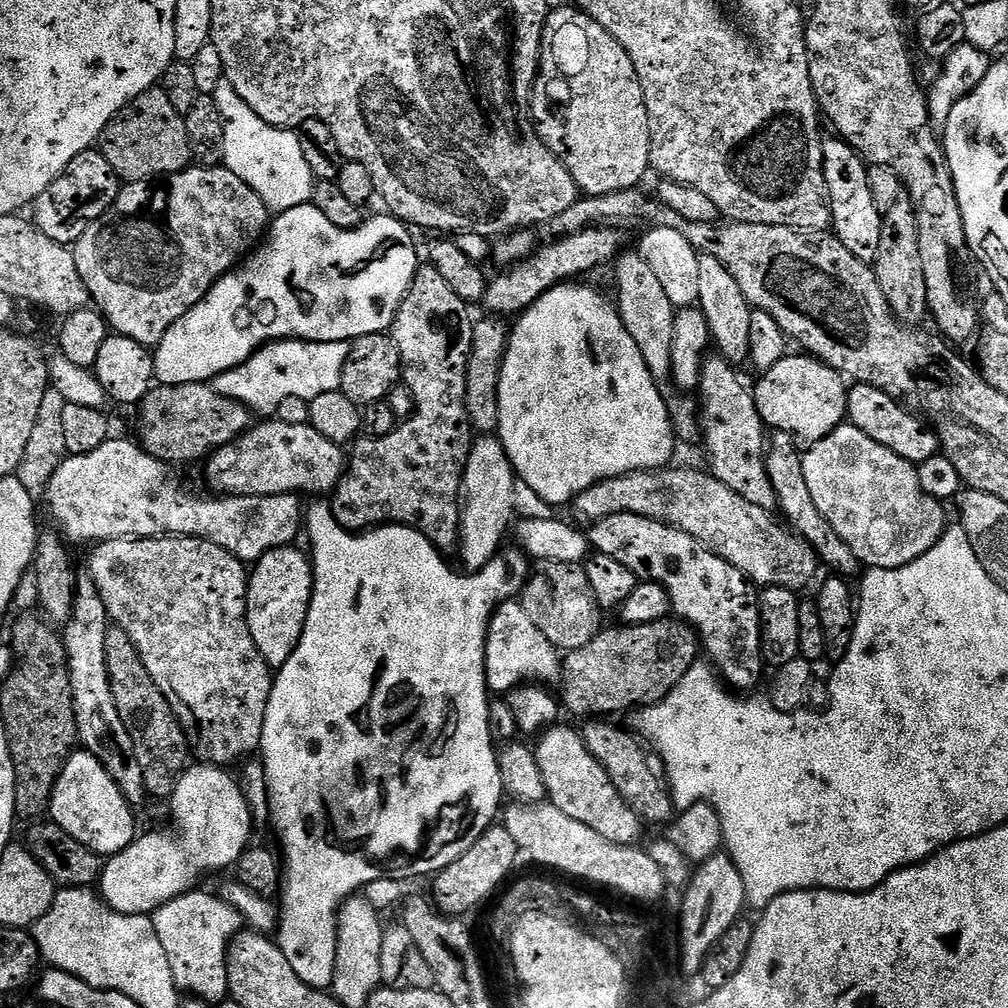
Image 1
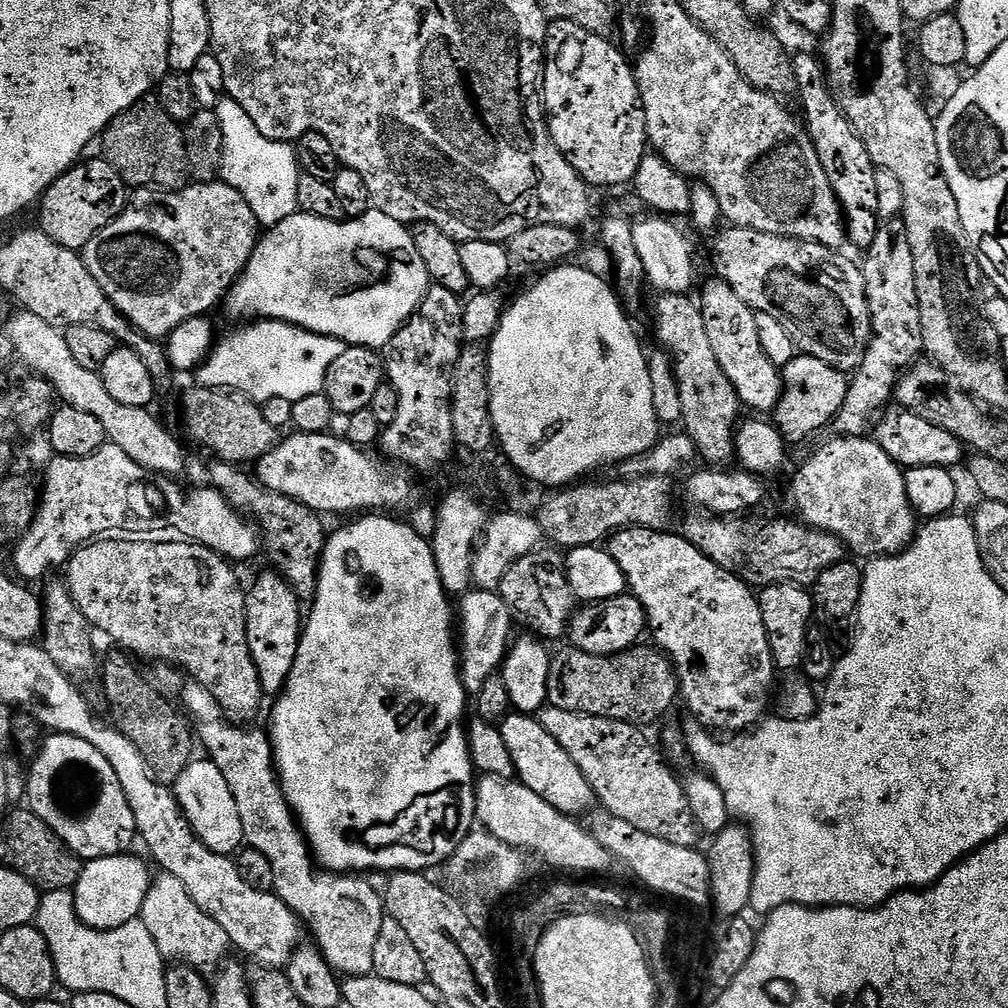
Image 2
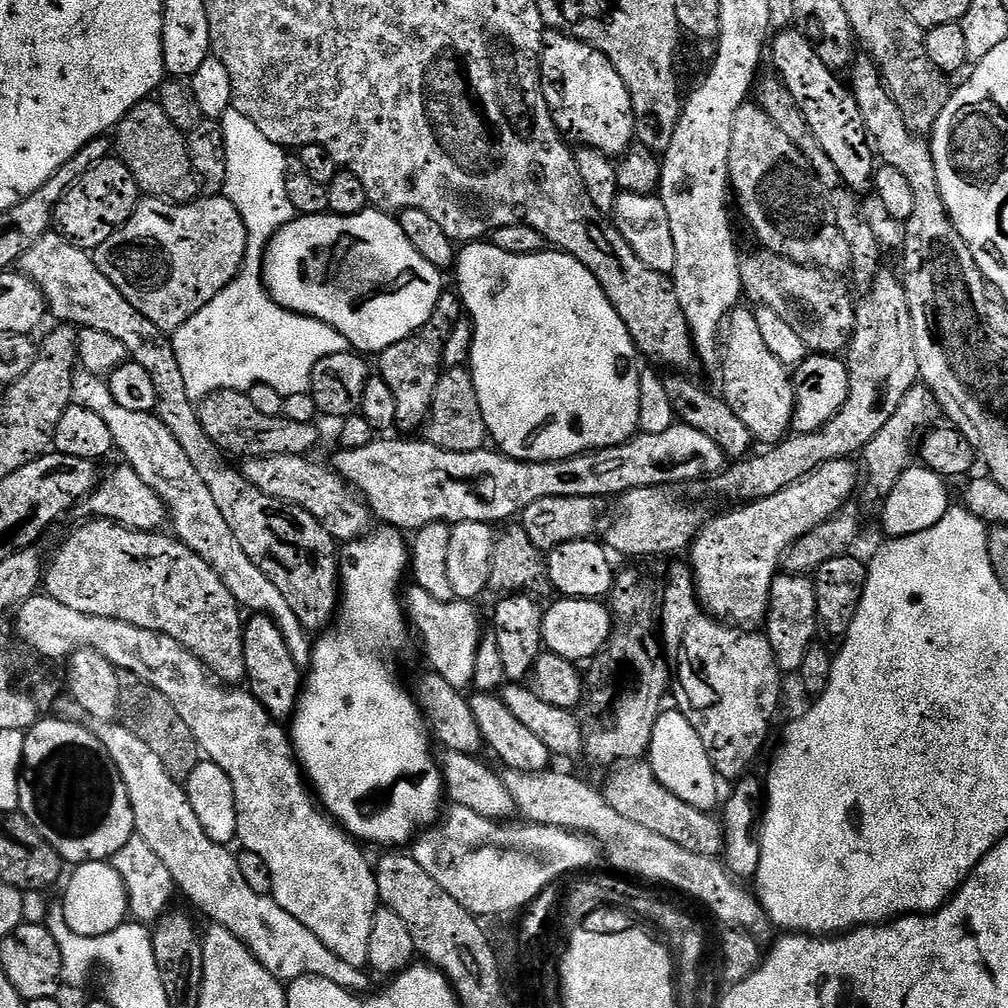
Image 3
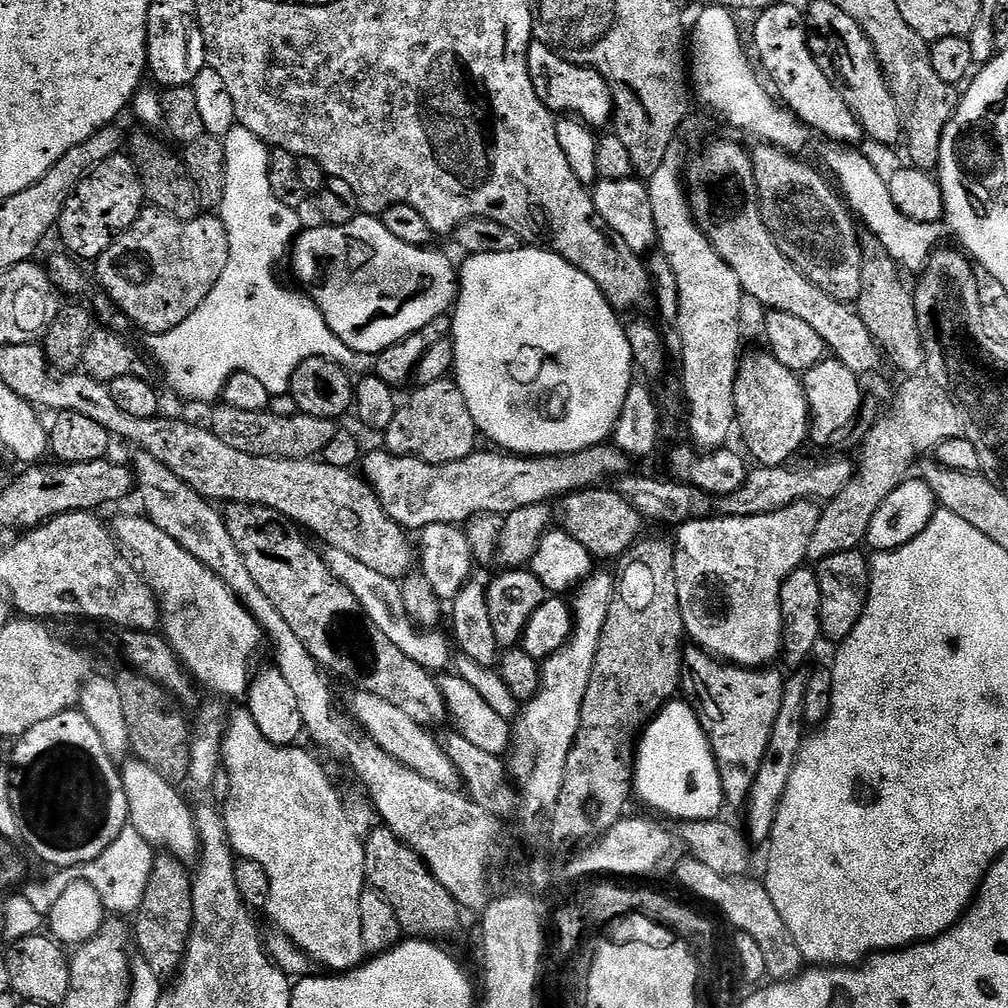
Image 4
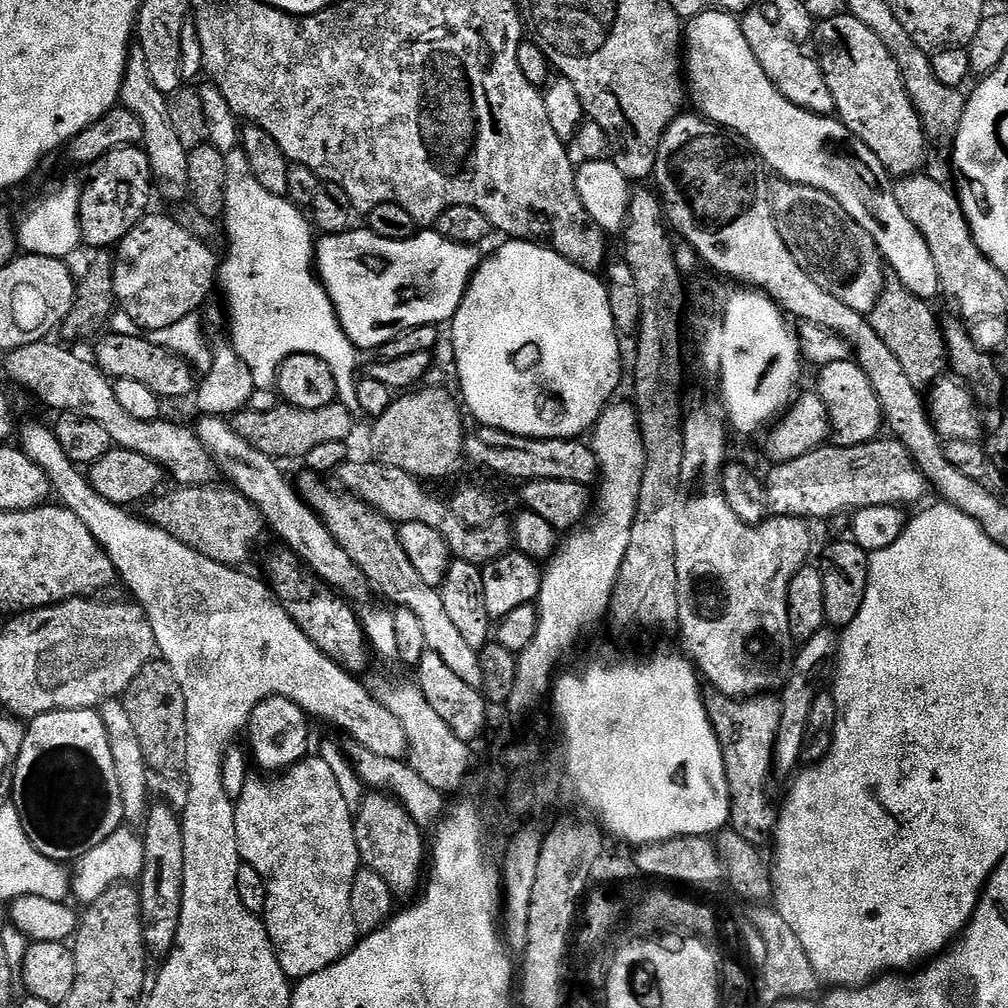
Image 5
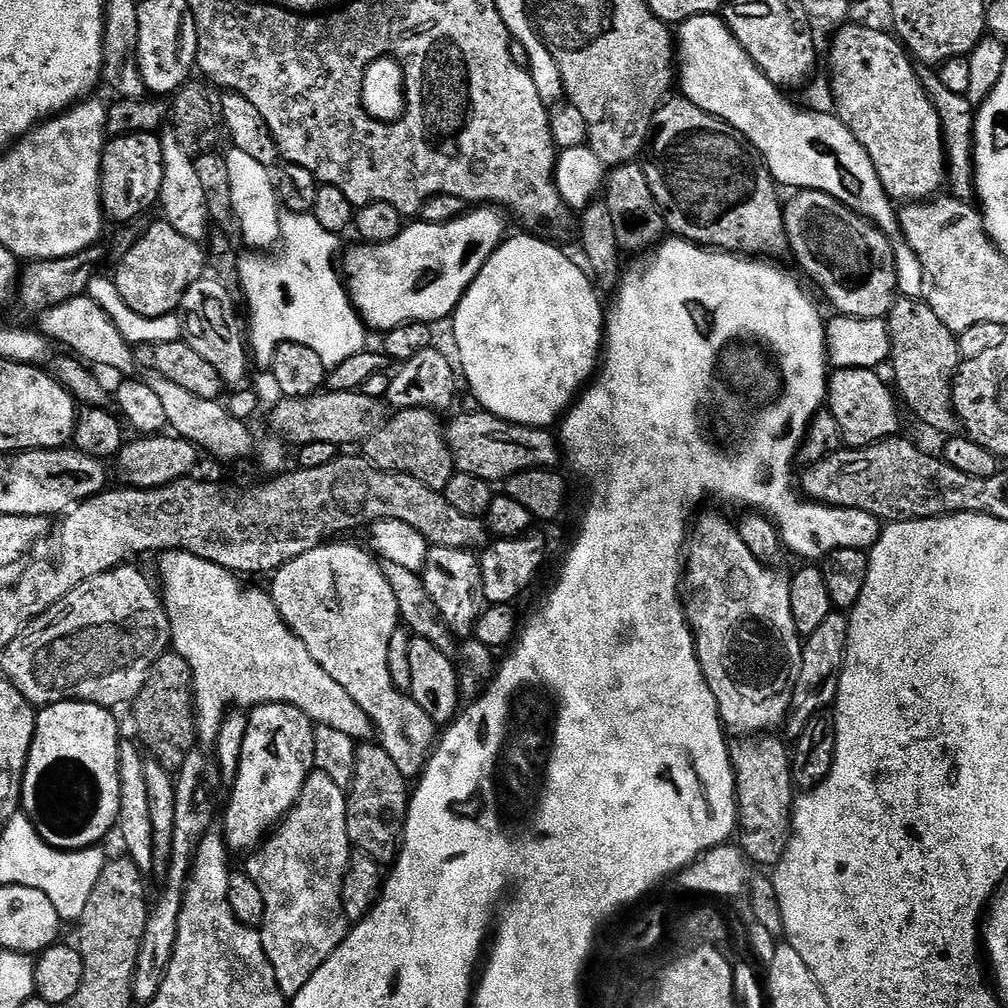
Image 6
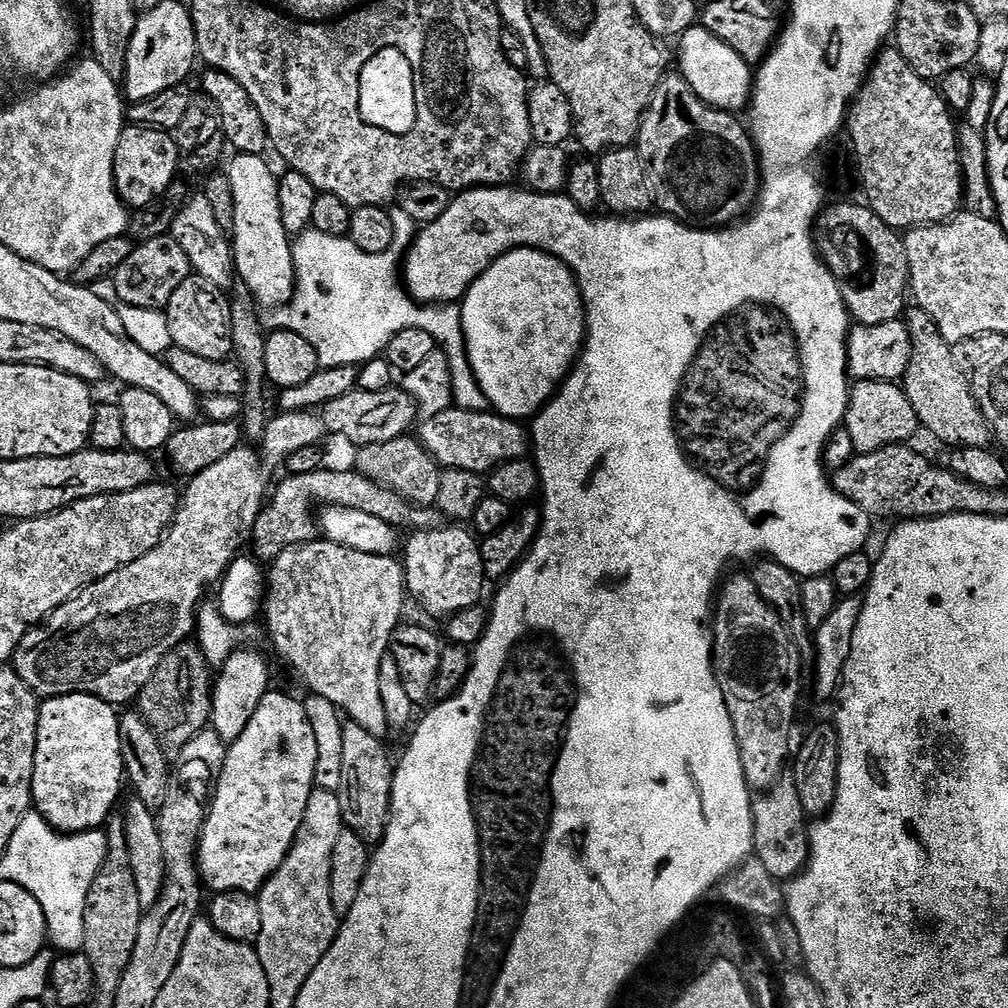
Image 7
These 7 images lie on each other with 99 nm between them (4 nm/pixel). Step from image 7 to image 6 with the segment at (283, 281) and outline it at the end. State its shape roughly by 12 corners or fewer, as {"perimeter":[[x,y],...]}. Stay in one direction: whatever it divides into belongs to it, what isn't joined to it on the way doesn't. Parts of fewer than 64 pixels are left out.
{"perimeter":[[223,153],[235,223],[249,249],[275,249],[282,209],[273,173]]}

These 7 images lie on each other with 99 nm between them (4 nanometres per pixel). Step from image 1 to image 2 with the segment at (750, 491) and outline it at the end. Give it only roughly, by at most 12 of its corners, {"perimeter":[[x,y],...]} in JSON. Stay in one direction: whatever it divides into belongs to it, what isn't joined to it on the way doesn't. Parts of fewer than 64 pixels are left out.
{"perimeter":[[655,298],[683,431],[705,465],[731,465],[742,405],[700,305]]}

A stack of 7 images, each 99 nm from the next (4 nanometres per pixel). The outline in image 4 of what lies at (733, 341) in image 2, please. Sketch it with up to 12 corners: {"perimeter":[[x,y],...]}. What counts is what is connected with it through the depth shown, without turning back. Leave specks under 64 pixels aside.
{"perimeter":[[771,353],[739,361],[736,428],[759,467],[810,436],[801,377]]}

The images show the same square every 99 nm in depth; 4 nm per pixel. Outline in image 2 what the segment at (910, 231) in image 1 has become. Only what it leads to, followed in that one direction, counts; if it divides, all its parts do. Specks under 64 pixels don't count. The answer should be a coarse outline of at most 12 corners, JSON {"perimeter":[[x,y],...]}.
{"perimeter":[[903,219],[863,253],[872,339],[832,419],[864,436],[924,352]]}

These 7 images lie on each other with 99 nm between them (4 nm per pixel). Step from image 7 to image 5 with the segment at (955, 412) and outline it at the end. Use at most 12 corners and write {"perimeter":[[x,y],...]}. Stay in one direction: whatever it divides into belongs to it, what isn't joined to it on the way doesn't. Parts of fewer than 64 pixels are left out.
{"perimeter":[[895,278],[870,314],[910,382],[946,368],[944,329],[929,301]]}

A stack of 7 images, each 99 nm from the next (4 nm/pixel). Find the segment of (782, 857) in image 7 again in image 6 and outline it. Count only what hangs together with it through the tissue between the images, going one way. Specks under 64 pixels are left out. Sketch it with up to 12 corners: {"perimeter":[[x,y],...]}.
{"perimeter":[[776,734],[730,752],[738,844],[774,866],[792,837],[793,753]]}

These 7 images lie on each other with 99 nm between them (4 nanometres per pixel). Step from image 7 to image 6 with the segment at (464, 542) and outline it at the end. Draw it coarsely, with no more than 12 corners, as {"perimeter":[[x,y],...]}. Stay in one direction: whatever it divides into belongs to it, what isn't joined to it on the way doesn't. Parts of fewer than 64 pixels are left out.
{"perimeter":[[429,547],[422,579],[453,636],[486,607],[479,555]]}

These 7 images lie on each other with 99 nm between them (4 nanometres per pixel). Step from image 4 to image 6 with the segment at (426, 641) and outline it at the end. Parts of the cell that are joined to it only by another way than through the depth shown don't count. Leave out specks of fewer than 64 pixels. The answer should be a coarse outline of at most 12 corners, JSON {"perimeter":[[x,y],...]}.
{"perimeter":[[168,378],[146,382],[168,428],[216,460],[253,455],[249,425]]}

